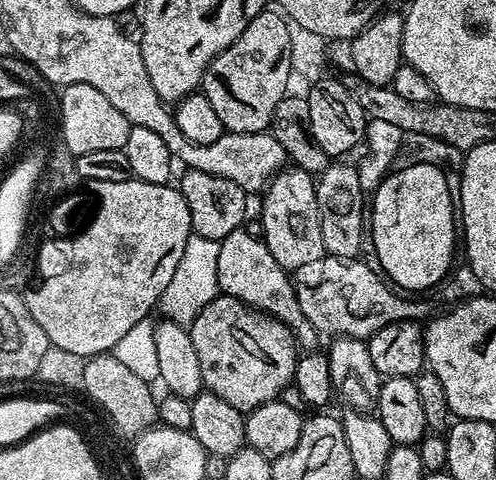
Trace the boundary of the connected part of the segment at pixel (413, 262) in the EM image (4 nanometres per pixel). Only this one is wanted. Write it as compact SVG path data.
M405 163L402 166L402 169L394 168L371 193L371 245L373 241L380 272L398 290L429 289L448 275L449 264L453 261L456 235L459 232L455 220L455 193L449 190L449 181L444 173L446 170L441 165Z

